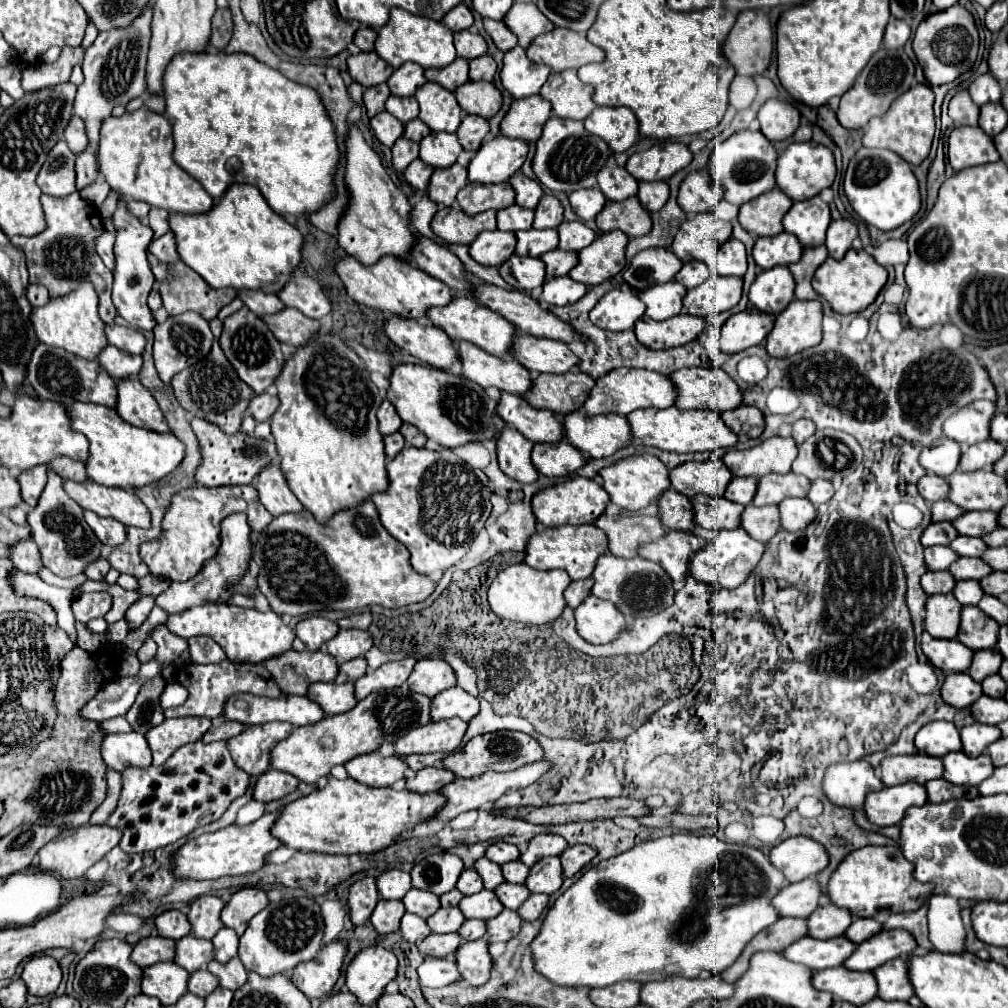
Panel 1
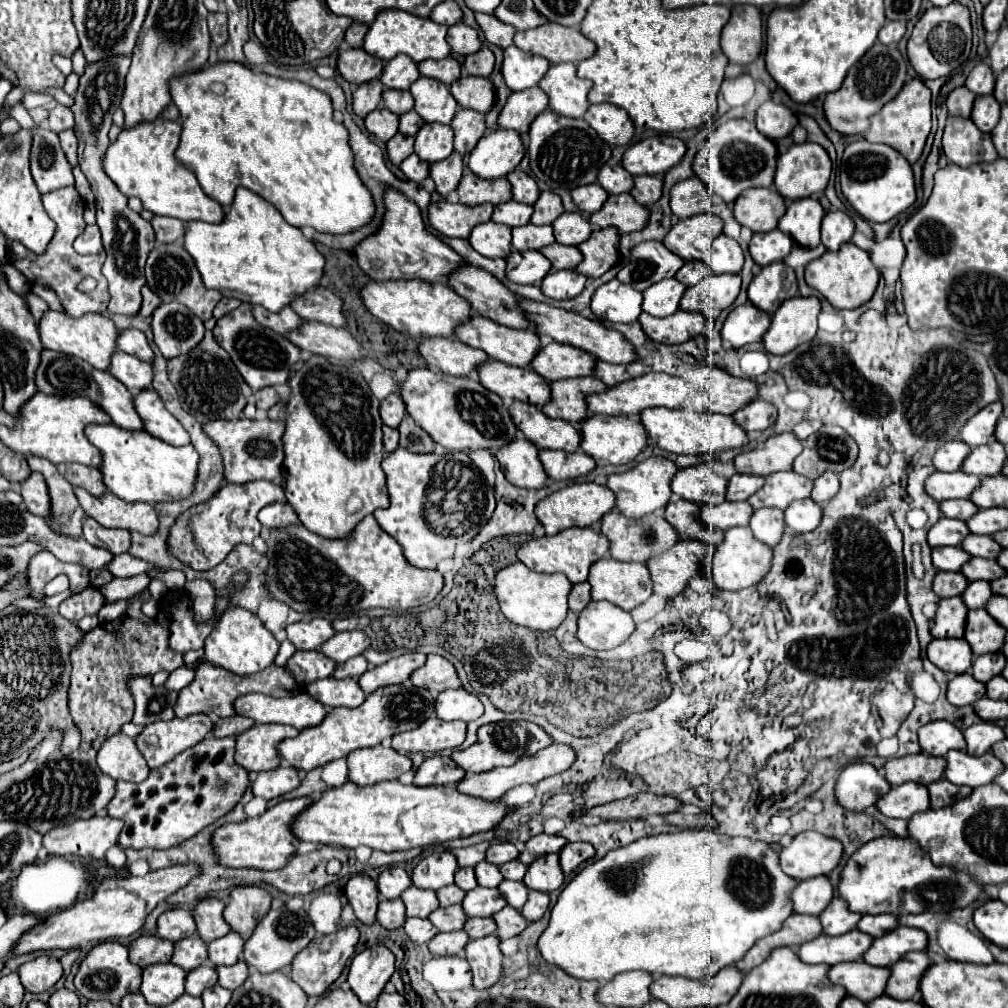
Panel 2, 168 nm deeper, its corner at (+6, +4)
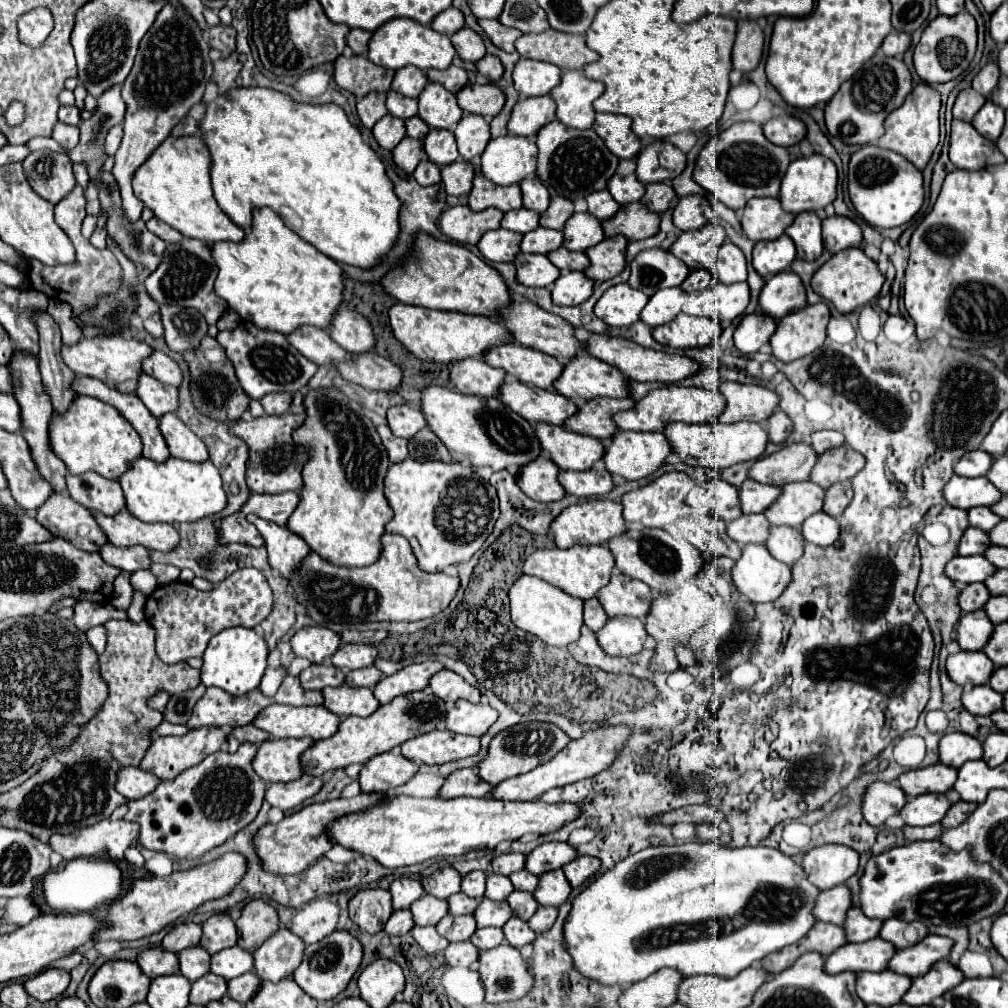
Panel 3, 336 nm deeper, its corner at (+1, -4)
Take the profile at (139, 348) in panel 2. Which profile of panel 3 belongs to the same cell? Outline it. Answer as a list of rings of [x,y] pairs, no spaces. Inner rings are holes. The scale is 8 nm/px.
[[[154,352],[150,358],[144,360],[144,372],[160,380],[162,384],[180,386],[182,384],[182,370],[180,366],[164,352]]]

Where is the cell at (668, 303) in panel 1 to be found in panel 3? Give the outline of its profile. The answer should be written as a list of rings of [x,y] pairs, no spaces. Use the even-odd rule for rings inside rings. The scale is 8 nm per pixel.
[[[666,288],[666,292],[656,292],[648,300],[640,318],[654,328],[662,326],[666,322],[672,322],[680,314],[682,304],[686,300],[688,300],[688,294],[682,288]]]

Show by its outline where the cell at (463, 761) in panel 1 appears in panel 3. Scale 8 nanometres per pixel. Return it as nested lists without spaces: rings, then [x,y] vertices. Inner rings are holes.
[[[524,722],[524,724],[516,724],[504,732],[500,732],[492,744],[490,744],[490,752],[488,758],[480,764],[480,776],[482,780],[486,780],[492,786],[498,786],[500,782],[526,774],[532,768],[548,762],[550,758],[554,758],[566,744],[570,742],[566,732],[560,732],[558,726],[550,724],[550,722]]]

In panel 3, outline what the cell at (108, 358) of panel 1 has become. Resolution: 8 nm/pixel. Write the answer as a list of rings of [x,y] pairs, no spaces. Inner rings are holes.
[[[142,374],[138,380],[138,390],[136,394],[140,396],[140,400],[144,402],[144,406],[156,416],[164,416],[168,412],[176,412],[178,410],[178,388],[168,386],[168,384],[160,384],[158,380],[154,380],[148,374]]]

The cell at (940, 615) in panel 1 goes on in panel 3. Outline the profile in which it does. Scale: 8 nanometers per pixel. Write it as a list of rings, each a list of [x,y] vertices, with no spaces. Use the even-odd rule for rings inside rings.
[[[976,610],[976,612],[968,612],[962,614],[960,622],[958,622],[958,644],[962,646],[962,650],[982,650],[982,644],[986,644],[986,640],[990,640],[990,632],[994,630],[994,624],[990,622],[990,618],[986,616],[984,610]]]

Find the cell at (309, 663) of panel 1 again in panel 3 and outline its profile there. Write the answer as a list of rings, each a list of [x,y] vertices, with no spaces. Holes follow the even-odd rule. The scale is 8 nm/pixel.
[[[312,664],[300,674],[300,682],[304,690],[324,690],[328,686],[344,684],[344,672],[332,664]]]

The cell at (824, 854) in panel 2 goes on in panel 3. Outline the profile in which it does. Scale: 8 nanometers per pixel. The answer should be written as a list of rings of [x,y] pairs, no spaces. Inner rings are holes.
[[[826,844],[810,850],[804,856],[802,868],[808,874],[808,880],[816,888],[830,890],[838,884],[844,884],[850,876],[854,876],[858,864],[860,864],[860,856],[852,848]]]

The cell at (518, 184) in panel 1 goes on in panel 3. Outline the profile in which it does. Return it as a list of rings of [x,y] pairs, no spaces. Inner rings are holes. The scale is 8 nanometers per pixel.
[[[526,178],[520,182],[522,188],[522,198],[524,198],[524,208],[534,210],[534,212],[544,212],[550,204],[550,196],[546,186],[538,178]]]

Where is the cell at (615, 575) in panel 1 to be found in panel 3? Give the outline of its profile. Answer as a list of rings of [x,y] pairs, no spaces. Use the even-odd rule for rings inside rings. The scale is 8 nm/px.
[[[620,572],[612,574],[612,580],[598,592],[598,600],[610,618],[636,616],[644,618],[650,612],[654,594],[652,588],[628,578]]]

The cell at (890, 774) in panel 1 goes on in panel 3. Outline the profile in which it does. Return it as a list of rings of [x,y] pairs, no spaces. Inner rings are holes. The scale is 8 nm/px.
[[[938,762],[934,766],[904,772],[898,778],[898,784],[906,792],[906,796],[914,798],[918,794],[930,794],[930,792],[942,794],[942,792],[948,792],[948,790],[952,790],[956,778],[958,778],[958,770]]]

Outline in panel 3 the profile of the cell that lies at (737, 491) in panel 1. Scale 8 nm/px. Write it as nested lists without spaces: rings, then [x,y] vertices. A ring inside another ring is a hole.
[[[746,480],[740,488],[742,512],[760,514],[766,508],[770,508],[770,504],[774,504],[774,500],[778,500],[780,494],[782,494],[782,488],[778,488],[778,486],[766,486],[756,480]]]

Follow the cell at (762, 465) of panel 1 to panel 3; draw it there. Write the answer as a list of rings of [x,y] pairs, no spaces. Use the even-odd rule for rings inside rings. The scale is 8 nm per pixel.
[[[790,444],[780,448],[778,452],[760,458],[750,468],[750,478],[762,484],[784,486],[790,482],[802,482],[810,478],[814,464],[818,462],[818,454],[810,448],[810,444]]]

